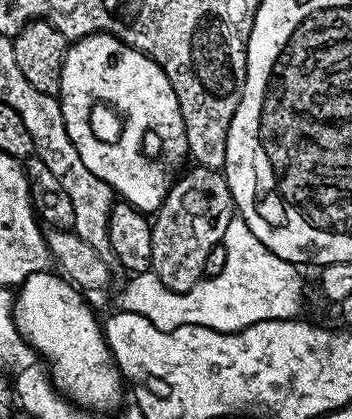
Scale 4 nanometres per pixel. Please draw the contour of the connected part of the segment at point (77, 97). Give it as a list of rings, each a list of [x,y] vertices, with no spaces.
[[[93,32],[67,47],[58,92],[68,138],[72,138],[76,154],[80,154],[80,162],[84,162],[96,178],[108,182],[125,203],[140,212],[157,213],[168,190],[183,171],[182,159],[188,156],[184,118],[176,90],[172,90],[172,82],[168,82],[168,74],[164,74],[151,56],[128,46],[123,40],[107,32]]]

